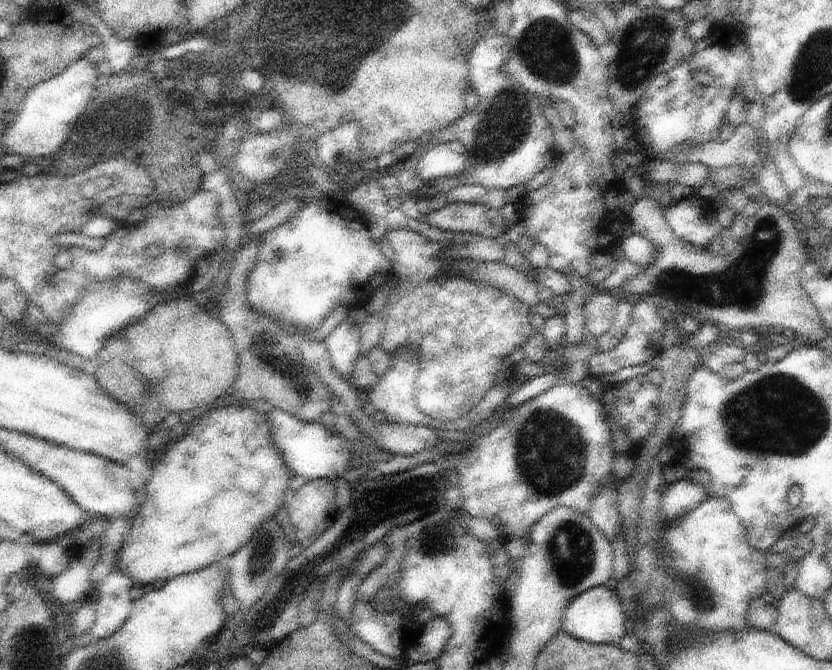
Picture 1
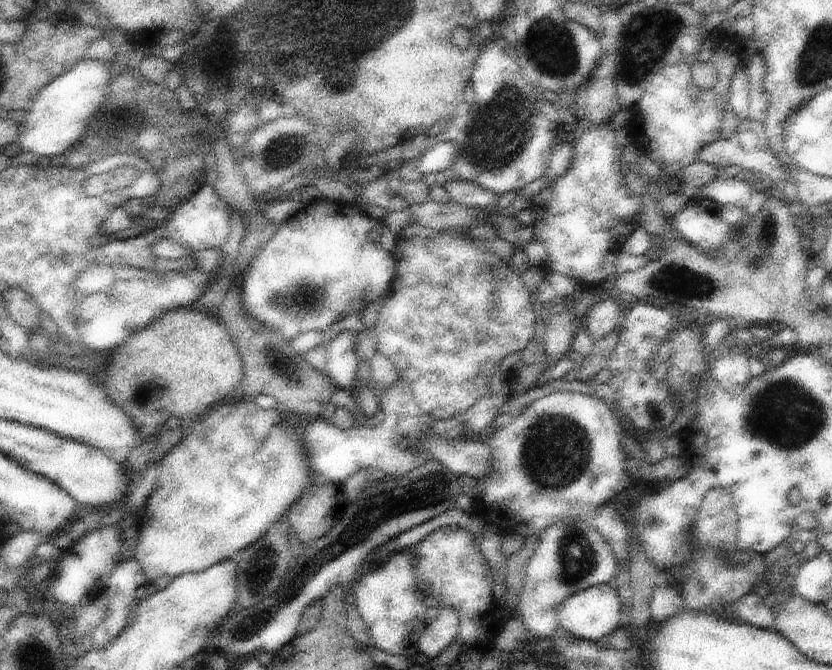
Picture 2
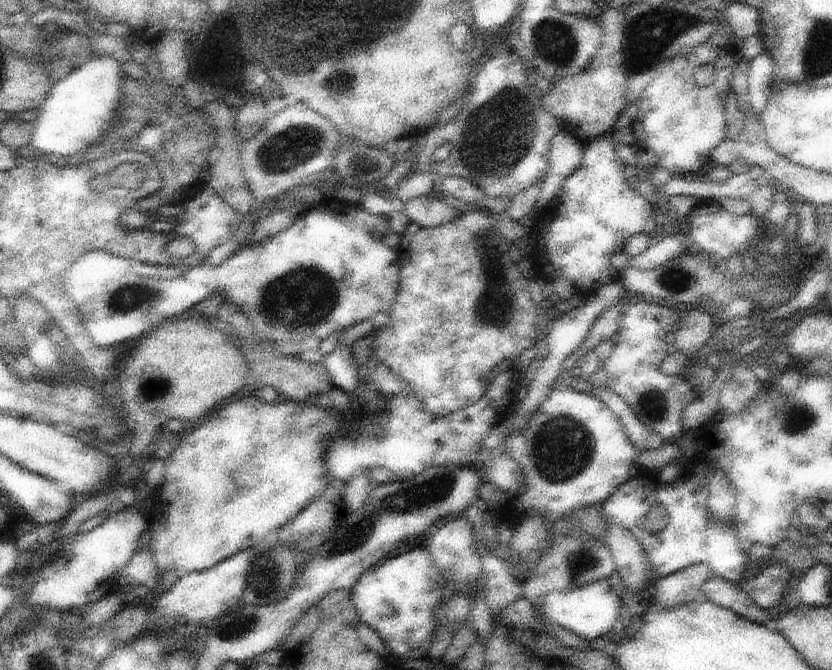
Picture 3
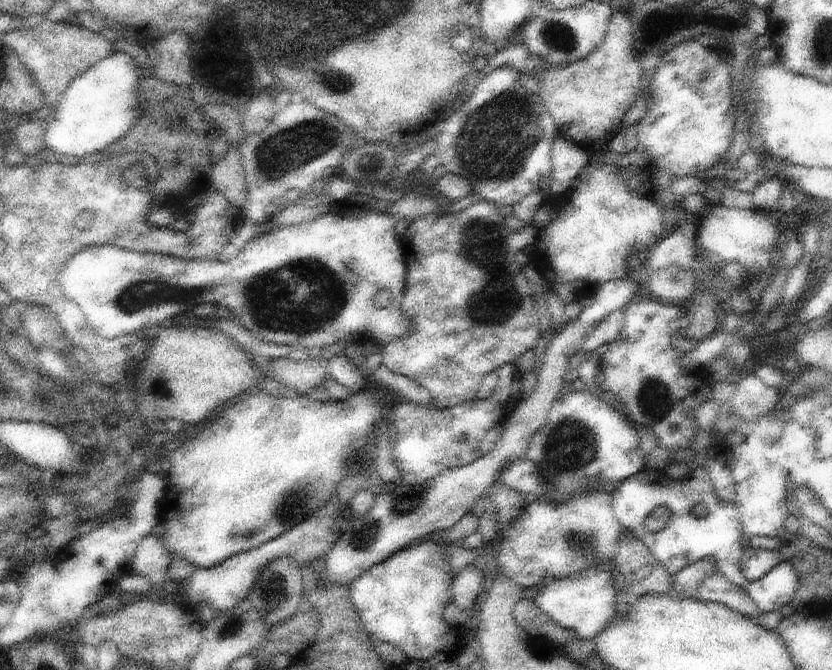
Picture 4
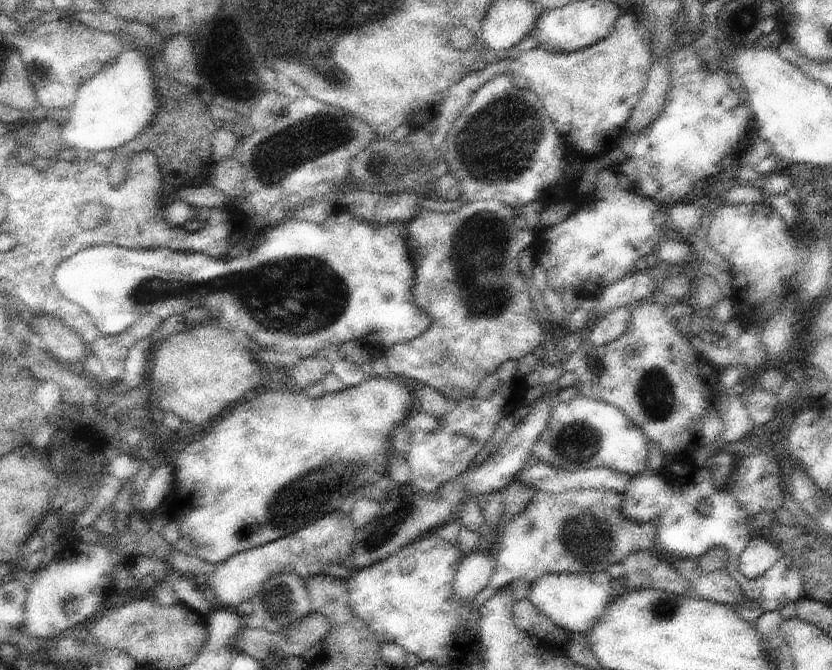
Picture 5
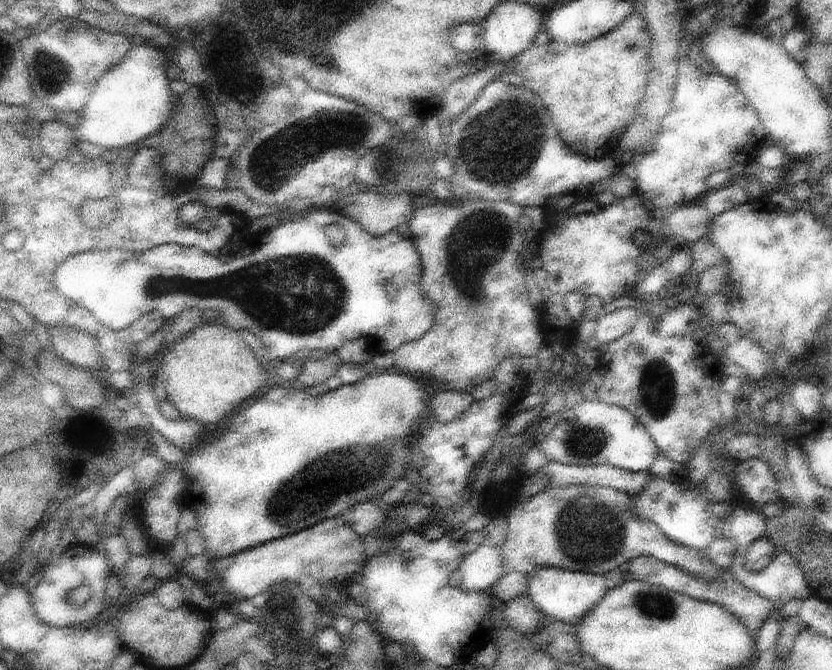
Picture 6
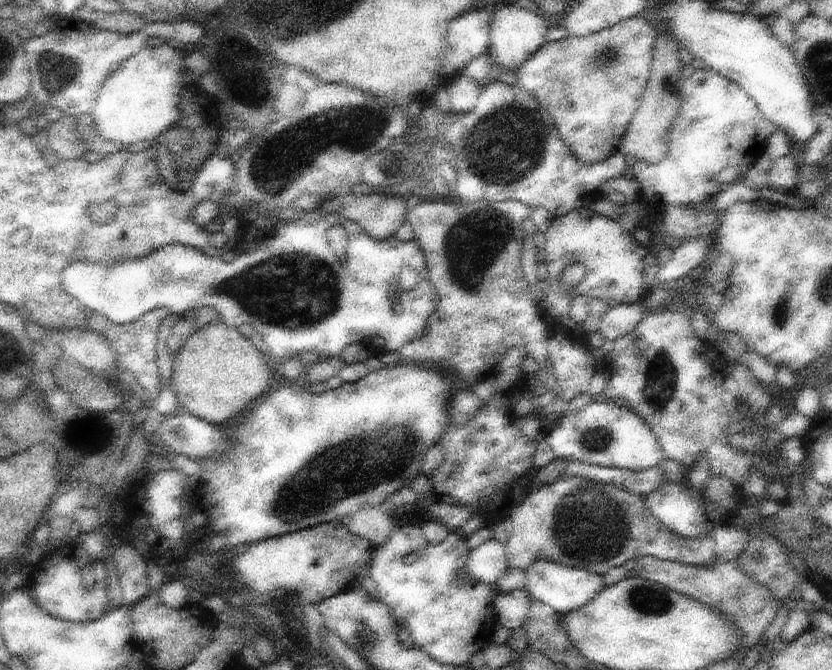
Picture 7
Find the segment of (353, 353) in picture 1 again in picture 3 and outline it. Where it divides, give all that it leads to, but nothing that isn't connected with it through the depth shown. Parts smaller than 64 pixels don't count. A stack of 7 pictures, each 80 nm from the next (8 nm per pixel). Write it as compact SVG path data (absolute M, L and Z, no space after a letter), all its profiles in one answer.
M336 344L336 348L325 360L326 372L332 385L346 393L354 393L362 383L357 372L359 365L352 357L352 349L352 346Z

